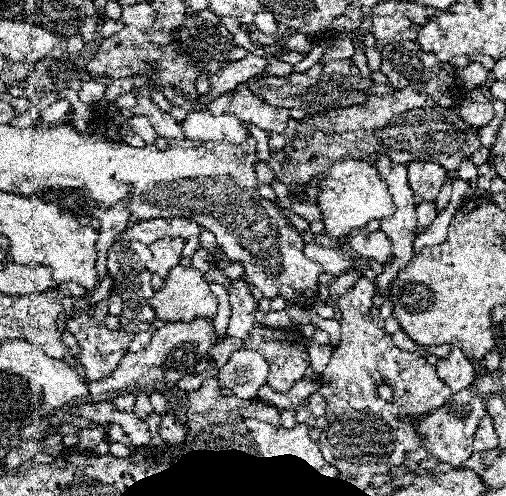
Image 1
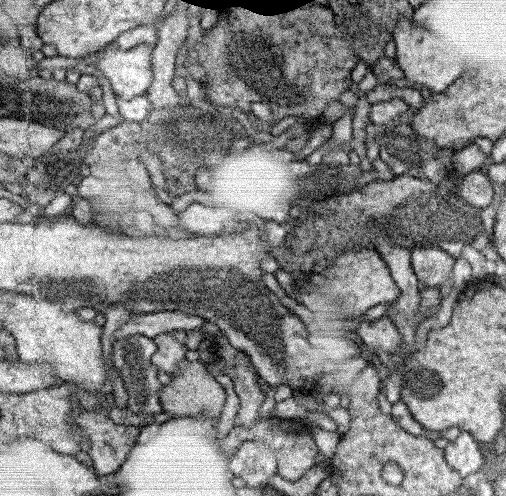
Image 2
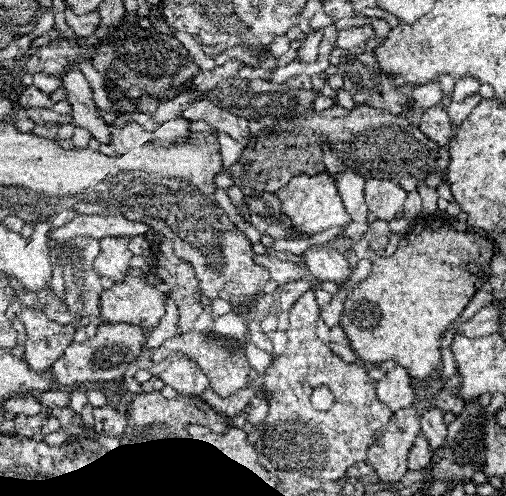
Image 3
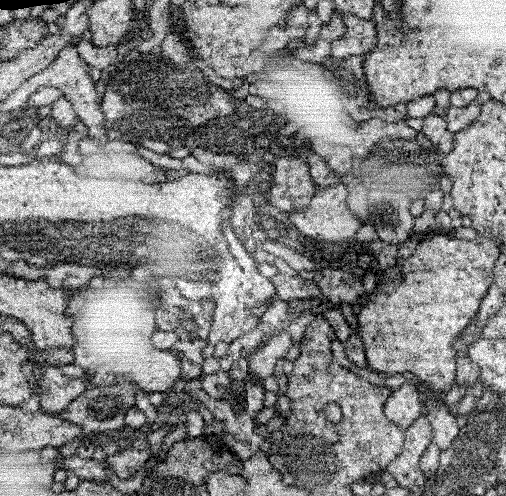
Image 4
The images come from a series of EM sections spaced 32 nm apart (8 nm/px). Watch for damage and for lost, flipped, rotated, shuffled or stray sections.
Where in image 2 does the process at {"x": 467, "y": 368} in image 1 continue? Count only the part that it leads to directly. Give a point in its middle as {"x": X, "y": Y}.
{"x": 465, "y": 456}

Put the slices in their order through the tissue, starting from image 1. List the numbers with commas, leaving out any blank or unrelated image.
1, 2, 3, 4

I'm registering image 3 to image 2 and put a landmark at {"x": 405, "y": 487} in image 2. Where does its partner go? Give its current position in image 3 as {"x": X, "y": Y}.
{"x": 334, "y": 415}

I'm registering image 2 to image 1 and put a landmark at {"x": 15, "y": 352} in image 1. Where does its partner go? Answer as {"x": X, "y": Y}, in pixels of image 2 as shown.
{"x": 23, "y": 449}

